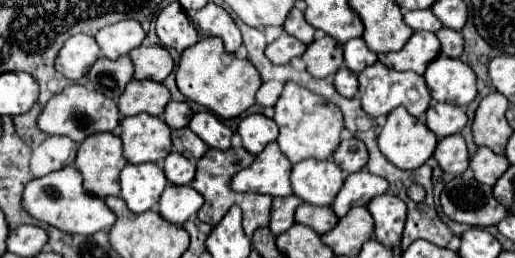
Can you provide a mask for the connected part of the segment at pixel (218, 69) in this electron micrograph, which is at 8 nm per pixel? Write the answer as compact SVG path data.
M219 37L201 39L193 47L185 49L175 71L175 81L187 99L207 107L223 119L239 117L245 109L249 109L255 103L255 91L261 87L257 69L247 59L237 59L233 53L227 53Z

